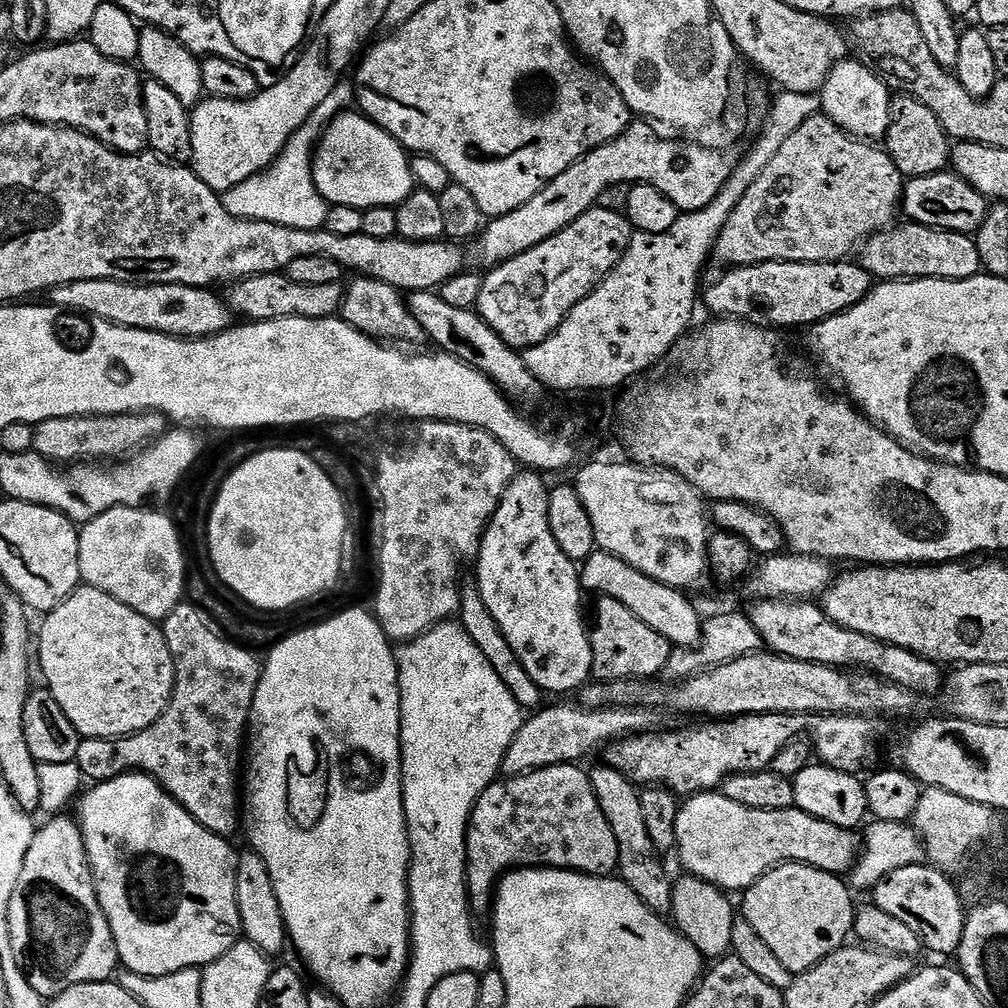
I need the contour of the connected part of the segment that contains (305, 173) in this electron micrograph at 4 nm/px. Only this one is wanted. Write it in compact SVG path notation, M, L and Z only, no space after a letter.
M347 82L337 84L336 89L330 94L330 98L326 98L326 102L322 102L322 106L318 106L318 110L314 110L314 114L310 114L308 121L292 135L287 146L280 151L280 156L267 170L259 172L246 182L223 193L222 199L226 210L230 210L230 214L234 214L234 218L243 220L270 222L298 230L323 229L330 205L322 198L318 186L314 186L312 157L329 122L345 111L353 103L353 100L353 85L347 84Z

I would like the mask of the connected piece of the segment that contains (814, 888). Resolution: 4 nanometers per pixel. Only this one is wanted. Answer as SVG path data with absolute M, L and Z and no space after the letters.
M791 862L777 864L748 887L742 896L744 901L738 904L738 908L742 913L742 919L750 922L750 926L754 926L758 938L762 938L762 942L766 942L766 946L770 946L770 950L777 956L778 962L782 962L782 966L786 966L786 970L799 974L810 970L830 954L845 947L853 935L857 909L857 905L852 904L854 892L845 881L844 885L840 880L843 879L837 873L818 870L808 864Z

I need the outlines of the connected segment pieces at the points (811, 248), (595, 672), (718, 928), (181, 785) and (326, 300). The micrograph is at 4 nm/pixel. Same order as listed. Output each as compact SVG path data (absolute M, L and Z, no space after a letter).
M823 114L812 116L786 138L758 182L734 206L716 239L715 259L734 268L775 260L848 260L875 232L897 223L905 183L883 147L857 140Z
M596 596L592 612L587 613L588 637L592 651L592 676L597 681L610 680L643 680L656 678L659 672L663 673L668 666L668 659L673 650L658 630L650 630L642 618L630 614L622 602L609 596Z
M684 874L681 877L681 880L677 879L672 886L670 916L676 931L694 942L696 949L709 961L715 962L729 955L732 952L734 922L738 919L737 909L728 901L731 900L729 893L697 876Z
M181 602L163 620L162 627L176 671L172 701L150 727L133 736L121 736L114 740L81 739L76 765L88 782L113 780L126 772L153 776L194 819L206 826L206 830L232 838L242 828L242 753L246 748L246 733L250 728L252 703L262 664L259 659L256 661L252 653L255 651L217 630L212 617L195 602Z
M271 272L235 281L227 289L226 303L237 317L244 316L240 318L247 318L252 322L290 318L291 316L311 320L330 320L339 313L340 307L343 306L345 291L345 285L340 282L326 286L306 286L303 282L294 282L286 274Z

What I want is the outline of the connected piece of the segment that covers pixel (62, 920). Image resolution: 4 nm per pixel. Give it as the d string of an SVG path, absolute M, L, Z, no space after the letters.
M60 814L49 824L40 824L26 854L22 874L18 874L18 886L10 898L8 929L14 958L24 969L30 986L39 996L51 998L70 990L70 986L111 981L118 971L120 955L110 930L110 922L98 902L96 880L88 864L88 851L84 834L75 819L67 820Z

